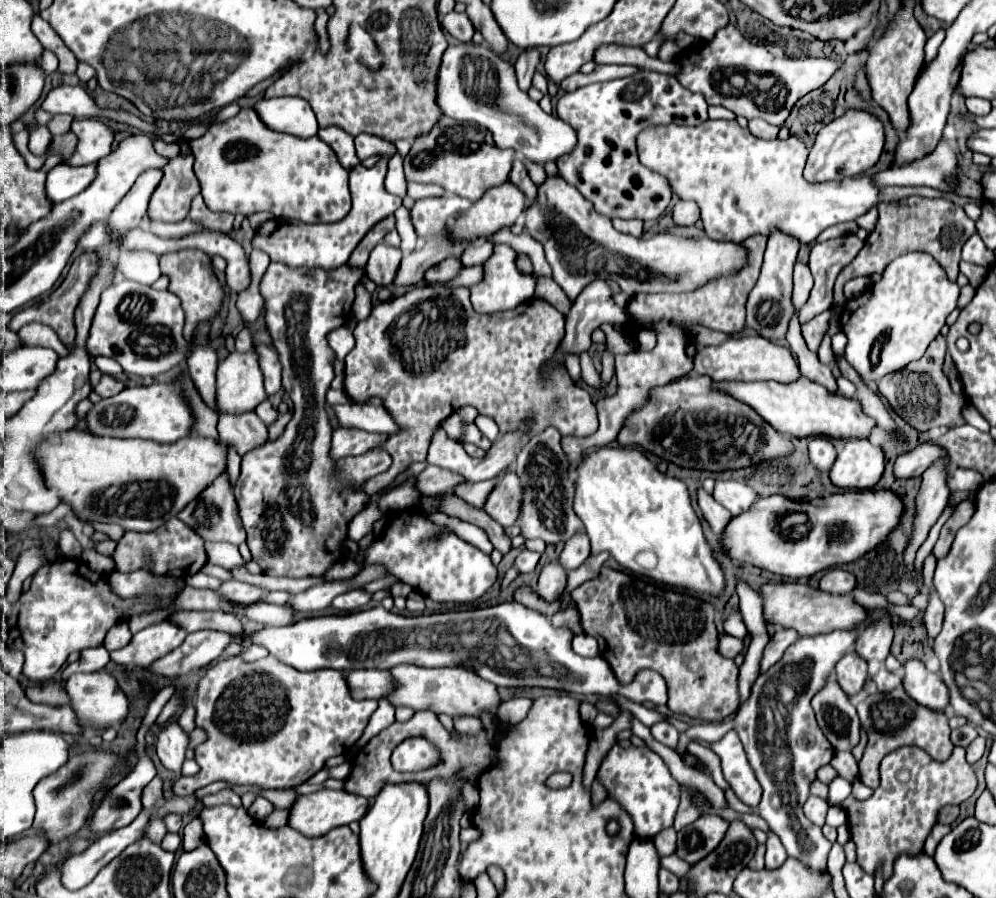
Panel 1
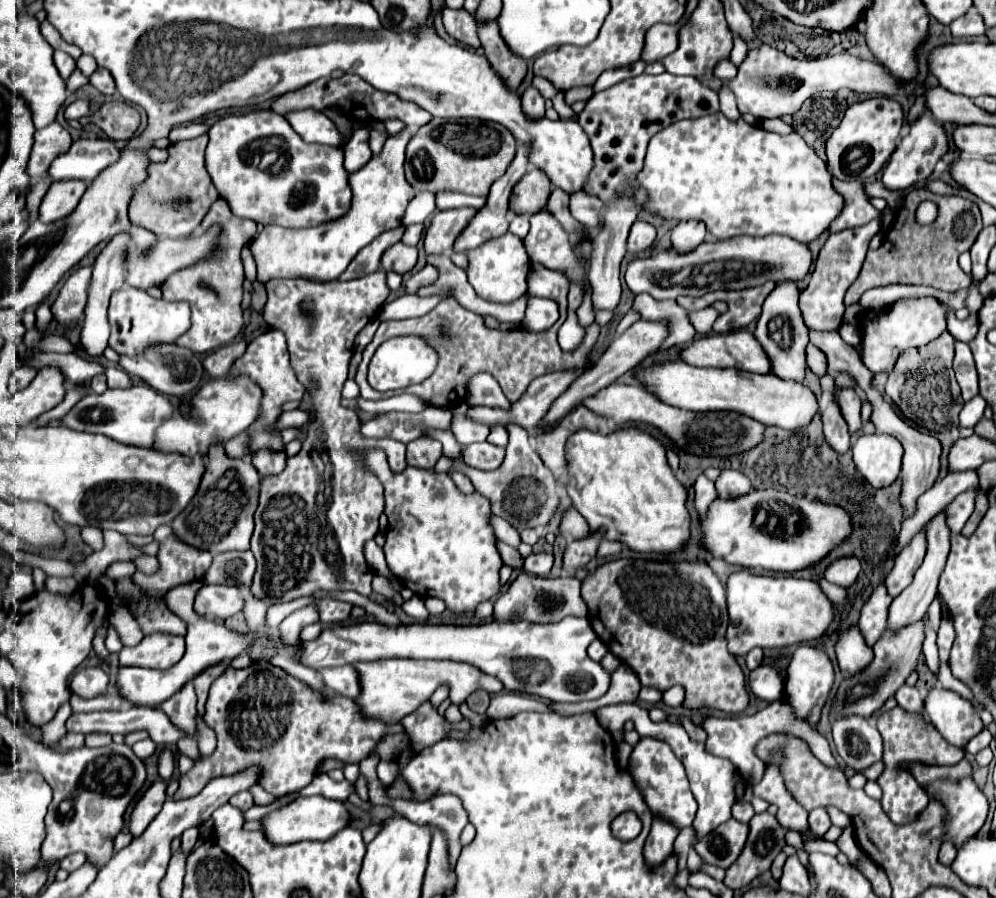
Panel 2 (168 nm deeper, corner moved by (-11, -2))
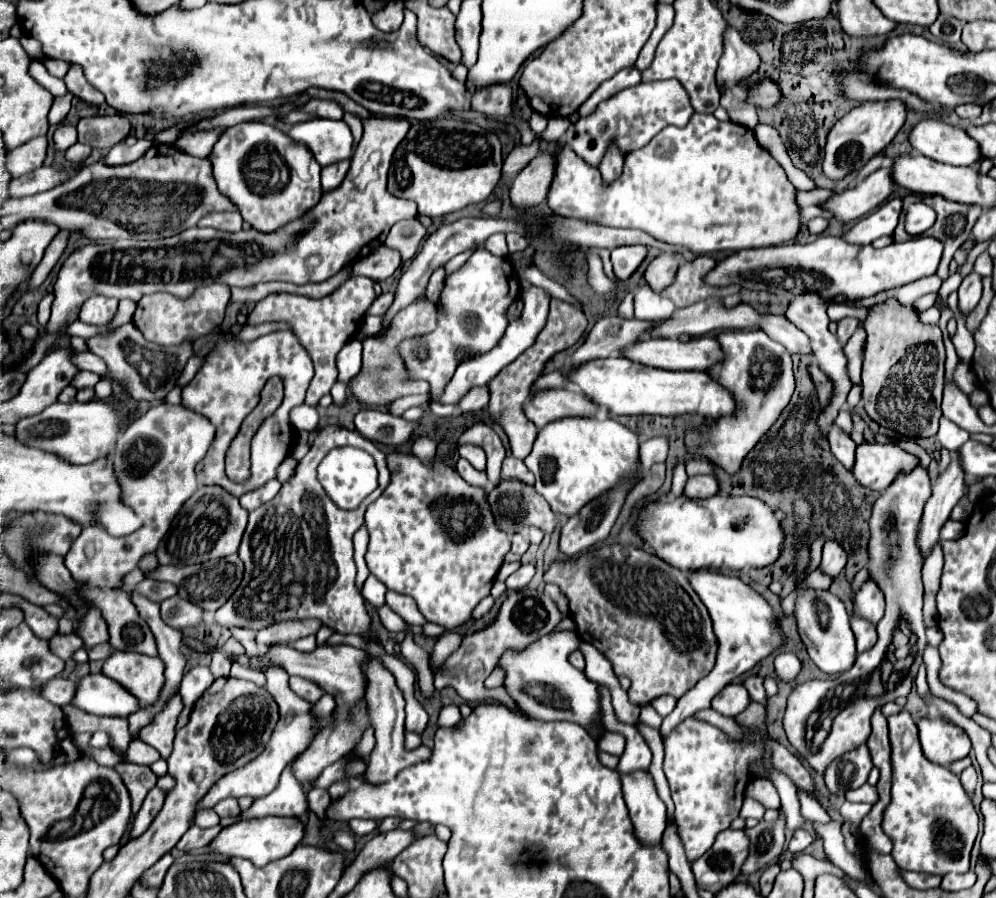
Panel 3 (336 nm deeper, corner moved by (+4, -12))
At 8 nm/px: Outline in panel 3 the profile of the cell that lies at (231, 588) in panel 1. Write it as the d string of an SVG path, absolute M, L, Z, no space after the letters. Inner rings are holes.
M172 596L164 600L160 604L160 612L162 612L162 620L176 630L198 626L204 620L204 610L180 596Z

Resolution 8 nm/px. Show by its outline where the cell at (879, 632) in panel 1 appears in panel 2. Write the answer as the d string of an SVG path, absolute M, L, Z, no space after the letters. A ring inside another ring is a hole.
M941 510L937 516L933 516L927 522L927 526L925 526L925 538L927 538L927 554L925 554L925 560L923 560L921 568L915 572L913 582L893 600L893 604L889 608L889 624L887 626L893 628L893 630L903 628L907 624L913 624L923 614L927 614L927 608L929 608L929 604L933 602L933 598L937 594L939 574L943 572L943 566L945 566L945 560L947 560L947 554L949 554L949 548L951 548L951 532L949 532L947 520L945 520L945 510Z

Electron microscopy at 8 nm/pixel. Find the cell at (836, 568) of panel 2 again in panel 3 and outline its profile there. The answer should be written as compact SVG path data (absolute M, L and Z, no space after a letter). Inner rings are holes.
M836 540L824 542L820 570L830 578L838 578L838 574L844 570L844 566L846 566L846 552L842 550L842 546Z

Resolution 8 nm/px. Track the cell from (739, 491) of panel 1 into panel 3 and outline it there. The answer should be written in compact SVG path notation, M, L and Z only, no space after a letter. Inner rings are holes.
M706 474L706 476L694 476L694 478L688 478L688 484L686 484L686 496L688 498L710 498L710 496L716 496L720 492L720 484L714 476Z

